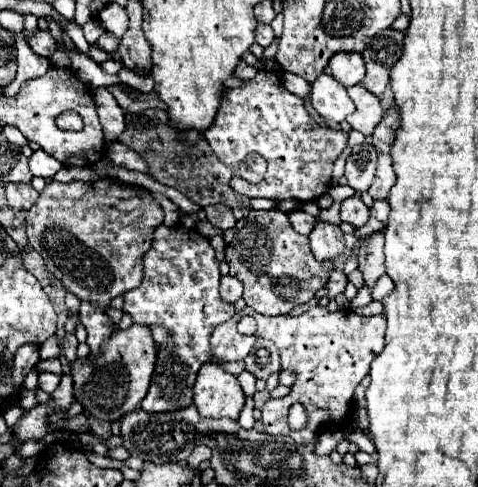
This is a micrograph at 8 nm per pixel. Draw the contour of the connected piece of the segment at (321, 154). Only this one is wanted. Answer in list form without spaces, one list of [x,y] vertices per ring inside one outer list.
[[[258,71],[258,75],[242,87],[226,91],[214,125],[204,133],[204,137],[218,159],[232,171],[236,171],[250,153],[258,153],[268,159],[264,181],[254,185],[242,177],[232,177],[232,189],[236,193],[246,197],[298,201],[318,199],[328,191],[332,183],[332,165],[348,141],[344,131],[318,127],[308,117],[302,99],[286,91],[280,77],[268,71]]]

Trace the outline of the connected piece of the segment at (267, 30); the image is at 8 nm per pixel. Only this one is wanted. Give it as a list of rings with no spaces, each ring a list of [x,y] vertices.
[[[258,23],[258,27],[256,27],[256,43],[262,45],[262,47],[266,47],[266,45],[272,43],[272,39],[274,39],[272,27],[266,25],[266,23]]]

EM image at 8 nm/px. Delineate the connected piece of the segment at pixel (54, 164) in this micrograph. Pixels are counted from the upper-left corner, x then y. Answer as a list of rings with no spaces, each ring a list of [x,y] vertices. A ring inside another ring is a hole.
[[[42,149],[32,153],[32,157],[28,159],[28,165],[32,175],[38,175],[38,177],[54,177],[56,171],[62,167],[62,163],[58,163],[54,157],[44,153]]]

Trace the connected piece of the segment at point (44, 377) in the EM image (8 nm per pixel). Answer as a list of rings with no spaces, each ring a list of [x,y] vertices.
[[[42,371],[40,377],[38,377],[38,387],[46,393],[52,393],[60,383],[60,377],[54,375],[54,373],[48,373],[48,371]]]

